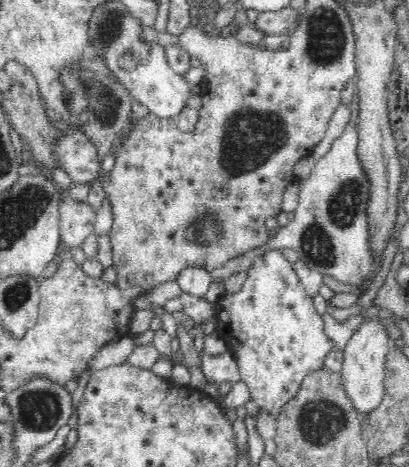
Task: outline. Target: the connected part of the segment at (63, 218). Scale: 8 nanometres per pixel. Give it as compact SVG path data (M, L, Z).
M63 196L60 207L59 238L61 247L68 251L82 246L95 224L95 212L85 202Z

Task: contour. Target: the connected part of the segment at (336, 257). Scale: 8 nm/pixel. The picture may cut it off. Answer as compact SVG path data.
M347 125L342 136L332 143L328 154L315 161L315 167L307 180L300 183L298 207L294 210L294 220L290 220L285 226L278 227L278 231L272 238L268 238L265 244L242 252L239 256L226 261L220 268L211 271L212 280L222 281L233 273L247 272L258 258L268 252L282 251L285 248L294 250L298 260L308 265L310 270L320 274L328 274L334 280L344 284L354 284L366 274L367 265L370 264L370 256L367 256L366 236L366 202L368 185L366 176L363 176L362 169L358 167L358 159L354 155L354 146L358 137L354 132L354 126Z

